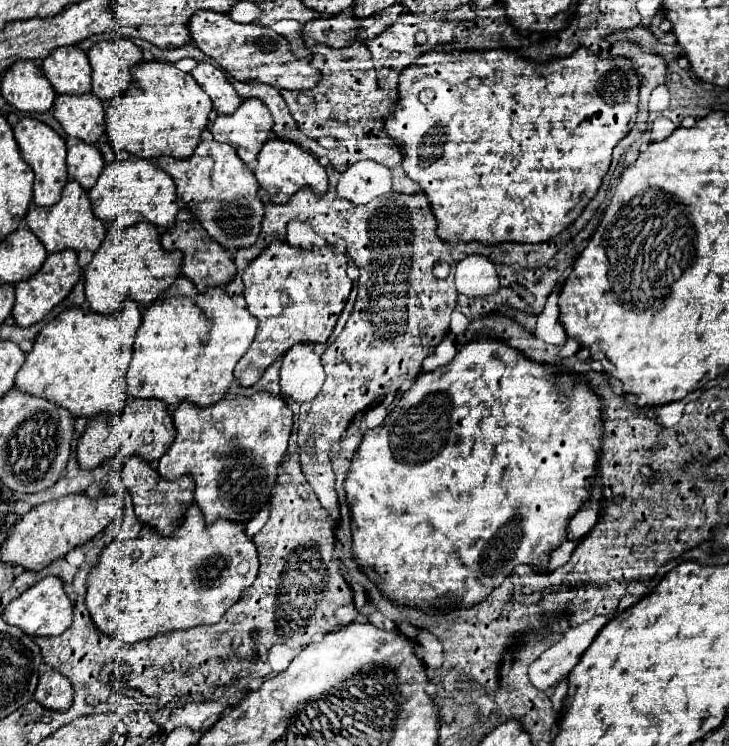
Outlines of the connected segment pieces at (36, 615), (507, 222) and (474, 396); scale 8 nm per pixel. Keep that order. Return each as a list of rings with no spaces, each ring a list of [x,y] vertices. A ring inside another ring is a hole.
[[[48,575],[40,583],[26,589],[22,595],[12,599],[2,613],[6,623],[16,625],[22,631],[26,631],[28,635],[36,635],[36,637],[54,637],[54,635],[64,633],[72,625],[72,615],[74,615],[72,601],[68,599],[68,595],[64,591],[62,579],[56,575]]]
[[[438,43],[438,47],[422,53],[412,65],[408,65],[398,79],[398,107],[394,117],[388,115],[384,121],[384,131],[396,141],[402,149],[404,161],[402,167],[410,179],[414,179],[422,191],[426,193],[430,207],[438,219],[438,235],[444,241],[482,241],[482,243],[540,243],[546,239],[556,237],[562,233],[588,201],[596,195],[604,175],[608,173],[612,149],[620,139],[636,123],[638,111],[638,91],[640,91],[640,75],[636,73],[632,61],[628,57],[602,57],[592,53],[586,47],[578,47],[568,57],[554,57],[546,63],[536,63],[530,59],[516,57],[510,49],[490,49],[490,51],[468,51],[468,49],[454,49],[454,43]]]
[[[478,337],[464,343],[456,357],[434,371],[422,371],[414,385],[398,399],[396,407],[386,415],[384,423],[366,431],[360,447],[356,449],[352,463],[348,467],[348,477],[344,481],[346,501],[350,505],[350,515],[356,525],[352,529],[354,557],[364,573],[378,585],[384,597],[398,605],[414,605],[420,609],[428,607],[470,607],[486,599],[492,589],[500,587],[502,579],[512,573],[520,563],[538,567],[538,571],[548,571],[550,553],[558,549],[568,537],[568,523],[574,513],[590,499],[592,483],[596,479],[598,459],[602,451],[604,435],[604,409],[602,397],[594,393],[588,381],[576,373],[558,373],[548,363],[538,363],[522,355],[522,351],[512,349],[504,339]]]

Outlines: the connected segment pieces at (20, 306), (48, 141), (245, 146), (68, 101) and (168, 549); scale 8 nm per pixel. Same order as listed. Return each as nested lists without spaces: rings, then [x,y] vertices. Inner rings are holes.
[[[64,249],[58,253],[50,253],[42,265],[42,269],[32,277],[26,279],[22,283],[16,283],[16,301],[14,301],[14,309],[12,309],[12,317],[20,327],[30,327],[34,323],[38,323],[40,319],[44,319],[50,309],[54,305],[58,305],[68,291],[78,283],[80,279],[80,267],[78,267],[78,259],[76,259],[76,251],[72,249]]]
[[[22,117],[18,119],[18,123],[14,125],[14,137],[18,141],[18,147],[22,151],[22,157],[26,163],[30,163],[30,167],[34,169],[34,203],[36,205],[54,205],[58,203],[60,195],[62,195],[62,187],[68,181],[68,173],[66,173],[66,143],[64,139],[46,123],[34,119],[34,117]]]
[[[244,99],[232,115],[218,115],[210,127],[220,143],[236,149],[244,163],[250,163],[260,153],[260,147],[270,139],[272,115],[260,99]]]
[[[94,93],[56,95],[54,117],[66,135],[86,143],[96,143],[96,139],[106,131],[104,105]]]
[[[192,503],[186,507],[184,517],[174,527],[174,535],[170,537],[150,529],[138,539],[110,543],[102,551],[98,565],[90,571],[86,581],[86,607],[92,621],[102,633],[120,635],[120,639],[126,643],[150,639],[172,629],[190,629],[204,623],[218,623],[226,609],[240,599],[242,591],[252,585],[258,573],[256,545],[244,529],[244,523],[234,523],[226,517],[218,517],[208,525],[200,507]]]

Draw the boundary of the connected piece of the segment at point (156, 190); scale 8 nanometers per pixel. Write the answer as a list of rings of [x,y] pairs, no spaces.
[[[126,159],[118,163],[106,163],[96,185],[88,191],[94,215],[102,219],[106,225],[128,227],[140,219],[156,225],[156,227],[172,227],[176,215],[180,211],[178,195],[174,181],[166,171],[162,171],[154,161],[148,159]]]

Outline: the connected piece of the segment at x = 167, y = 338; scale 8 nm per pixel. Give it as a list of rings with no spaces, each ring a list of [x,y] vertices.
[[[178,277],[142,315],[128,367],[128,395],[162,399],[168,405],[190,401],[206,407],[220,401],[234,379],[234,365],[248,351],[256,329],[258,319],[246,307],[238,307],[222,287],[198,293],[192,281]]]

